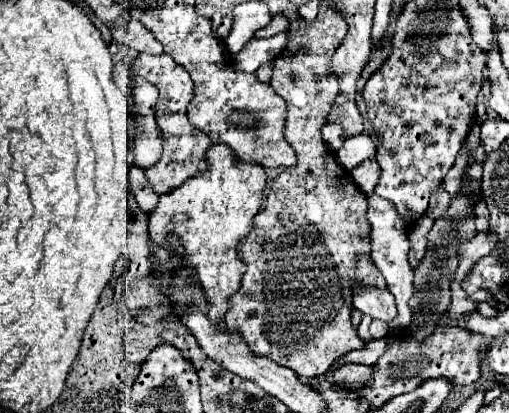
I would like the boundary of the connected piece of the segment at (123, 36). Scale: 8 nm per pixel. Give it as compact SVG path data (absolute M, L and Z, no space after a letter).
M133 18L129 20L129 24L123 22L115 28L111 28L109 32L117 42L121 42L137 52L147 52L147 54L161 54L163 52L163 46L153 38L153 34L149 30L145 30L145 26Z

